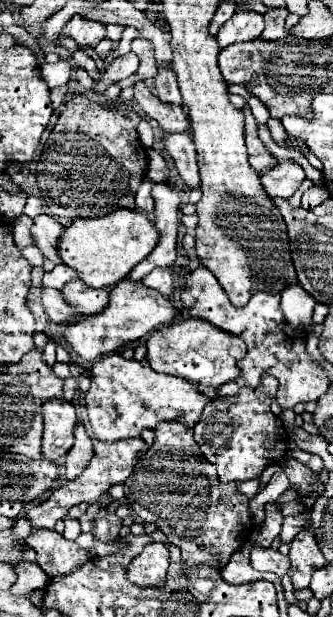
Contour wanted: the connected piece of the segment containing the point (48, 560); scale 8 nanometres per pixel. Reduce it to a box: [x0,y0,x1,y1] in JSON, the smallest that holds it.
[26,528,90,578]

